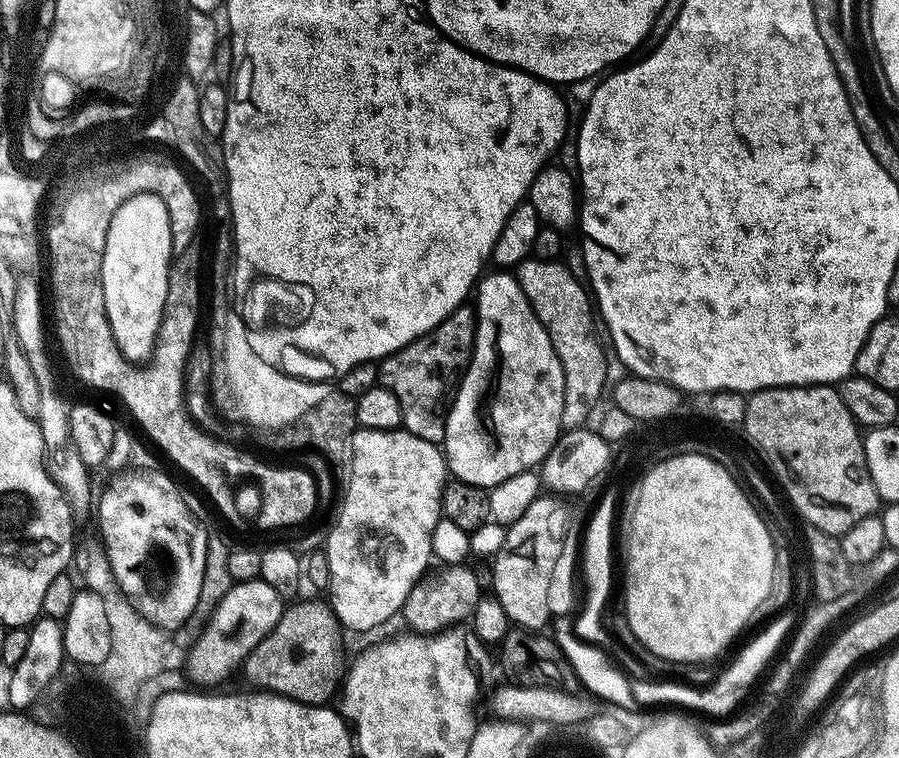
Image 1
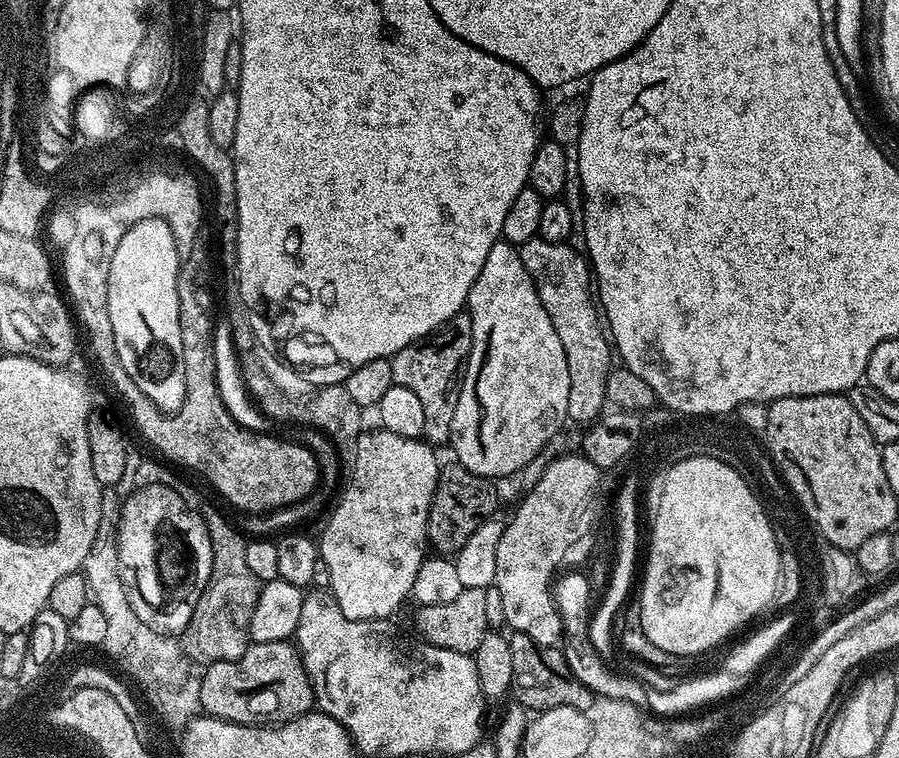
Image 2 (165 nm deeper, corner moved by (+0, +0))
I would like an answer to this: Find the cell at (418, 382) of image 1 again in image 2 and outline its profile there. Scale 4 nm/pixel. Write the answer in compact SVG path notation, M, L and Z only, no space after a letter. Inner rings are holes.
M461 310L440 328L426 334L421 340L410 342L390 357L393 381L406 386L406 390L411 390L422 402L426 417L423 439L433 446L447 445L452 439L454 406L458 406L458 394L471 349L472 317Z

